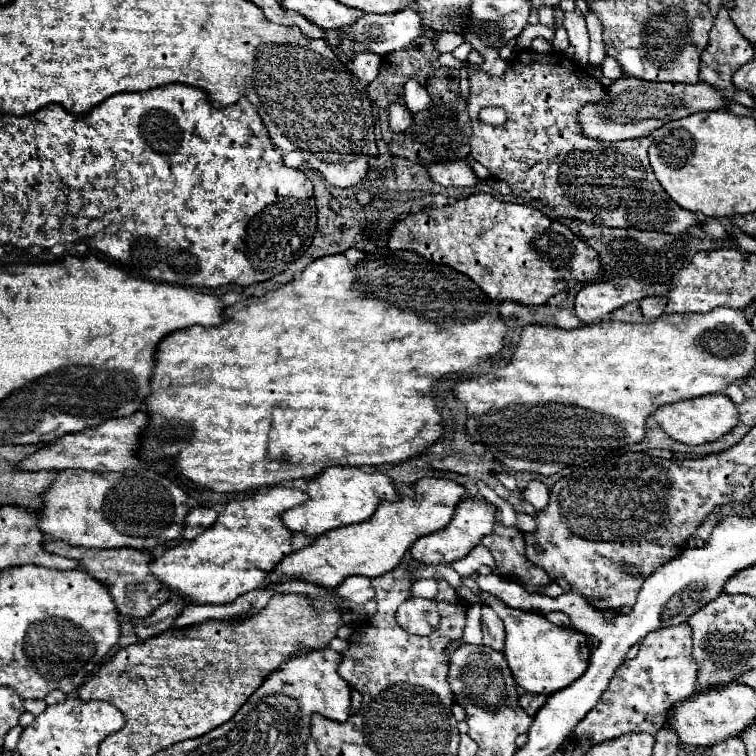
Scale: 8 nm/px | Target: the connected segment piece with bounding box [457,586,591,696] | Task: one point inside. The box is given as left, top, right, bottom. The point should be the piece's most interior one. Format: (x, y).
(544, 658)

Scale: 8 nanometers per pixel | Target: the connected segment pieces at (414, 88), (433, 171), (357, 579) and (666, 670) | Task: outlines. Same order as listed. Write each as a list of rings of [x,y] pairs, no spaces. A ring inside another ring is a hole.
[[[409,80],[409,84],[405,84],[405,102],[411,112],[419,112],[421,108],[427,108],[429,94],[419,86],[419,82]]]
[[[445,162],[445,164],[431,164],[427,166],[431,178],[441,186],[475,186],[479,182],[473,168],[465,162]]]
[[[349,576],[347,580],[343,580],[343,584],[337,586],[335,594],[339,598],[351,600],[355,604],[365,604],[369,600],[375,598],[375,588],[371,584],[369,578],[361,578],[361,576]]]
[[[689,624],[669,626],[647,634],[641,640],[639,654],[619,666],[597,706],[575,726],[575,736],[593,734],[593,744],[601,744],[629,732],[657,734],[667,722],[673,706],[695,692],[697,662],[691,656],[691,646],[693,632]]]

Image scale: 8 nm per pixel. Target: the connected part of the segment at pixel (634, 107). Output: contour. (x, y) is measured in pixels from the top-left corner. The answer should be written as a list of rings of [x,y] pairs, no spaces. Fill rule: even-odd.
[[[621,78],[613,86],[607,88],[607,100],[601,104],[589,104],[581,110],[579,122],[583,126],[585,136],[597,140],[631,140],[651,134],[653,130],[661,128],[669,120],[679,120],[695,112],[711,112],[711,110],[725,110],[729,104],[727,96],[705,84],[659,84],[659,82],[645,82],[637,78]]]

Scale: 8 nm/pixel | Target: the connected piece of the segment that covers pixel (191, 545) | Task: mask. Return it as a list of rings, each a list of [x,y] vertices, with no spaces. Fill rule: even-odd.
[[[273,486],[267,490],[261,490],[245,500],[231,500],[225,504],[223,512],[219,514],[217,522],[207,528],[203,534],[199,534],[195,540],[185,540],[183,544],[169,548],[163,556],[155,558],[151,562],[151,572],[171,590],[181,594],[191,604],[231,604],[239,594],[251,592],[253,588],[263,588],[267,574],[273,570],[275,564],[279,564],[287,554],[293,552],[291,540],[293,532],[285,528],[281,522],[281,514],[289,508],[295,508],[303,504],[309,498],[307,492],[297,488],[285,488],[285,486]]]

